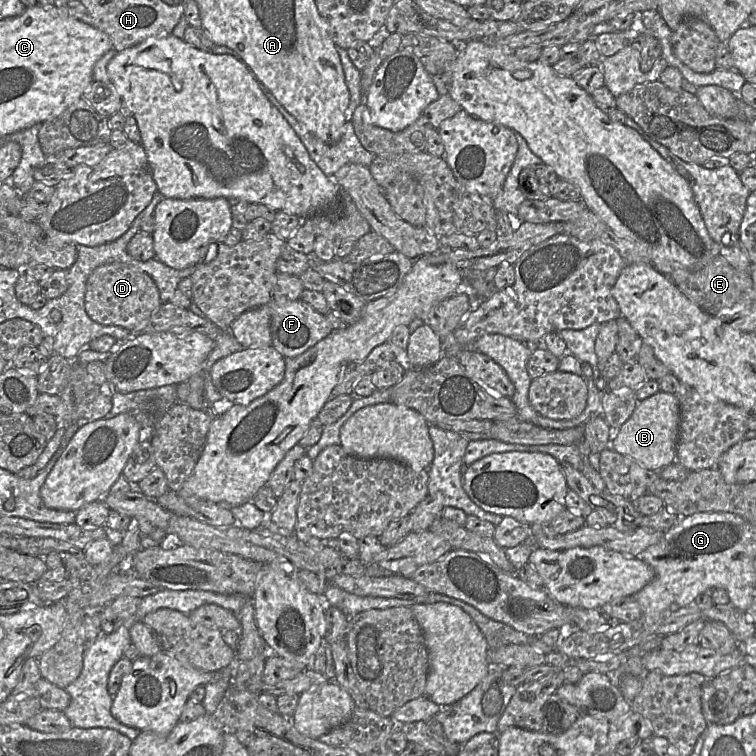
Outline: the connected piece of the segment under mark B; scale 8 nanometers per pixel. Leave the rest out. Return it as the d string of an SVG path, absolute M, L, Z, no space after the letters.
M658 391L638 402L630 418L619 428L617 436L611 441L610 448L657 472L676 462L679 423L680 402L674 394Z

